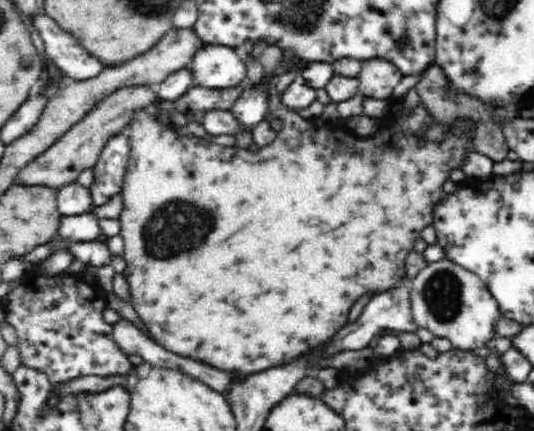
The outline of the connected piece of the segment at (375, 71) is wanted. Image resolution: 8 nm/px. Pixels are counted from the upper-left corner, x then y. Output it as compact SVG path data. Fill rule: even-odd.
M383 58L370 59L361 64L359 92L367 98L391 98L393 88L401 82L404 74L392 62Z

